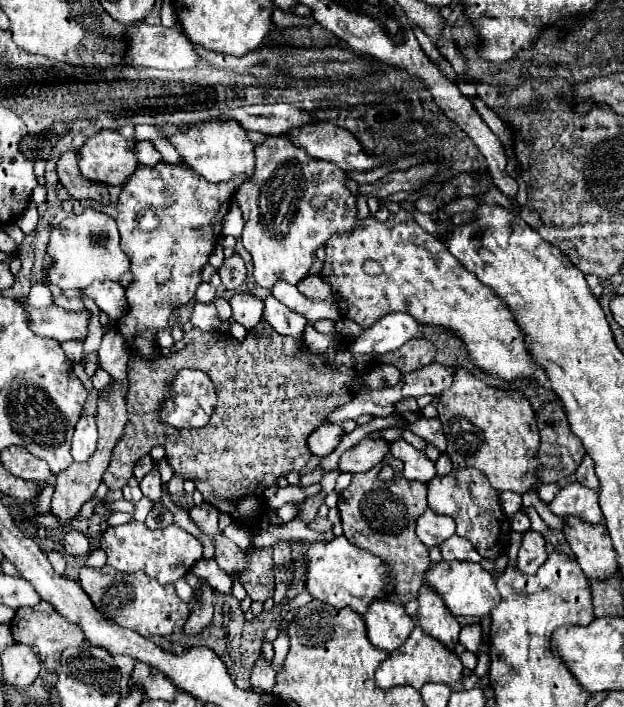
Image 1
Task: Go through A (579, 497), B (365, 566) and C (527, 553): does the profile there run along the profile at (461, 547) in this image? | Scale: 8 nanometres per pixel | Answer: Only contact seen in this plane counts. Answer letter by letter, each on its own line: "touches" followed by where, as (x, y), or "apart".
A: apart
B: apart
C: apart

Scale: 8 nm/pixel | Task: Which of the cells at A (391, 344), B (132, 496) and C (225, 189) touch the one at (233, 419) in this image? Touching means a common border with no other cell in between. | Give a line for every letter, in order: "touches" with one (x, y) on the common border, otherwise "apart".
A: touches (373, 354)
B: touches (125, 484)
C: touches (143, 357)

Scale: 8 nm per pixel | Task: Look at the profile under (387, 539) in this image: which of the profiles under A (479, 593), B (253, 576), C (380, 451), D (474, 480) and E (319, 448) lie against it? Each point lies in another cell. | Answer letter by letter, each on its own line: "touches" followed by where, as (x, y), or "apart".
A: touches (423, 573)
B: apart
C: touches (362, 472)
D: touches (426, 496)
E: apart

